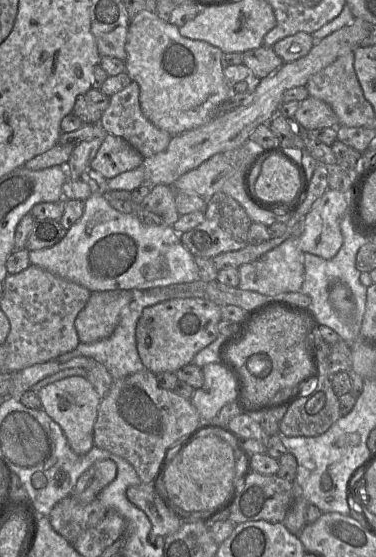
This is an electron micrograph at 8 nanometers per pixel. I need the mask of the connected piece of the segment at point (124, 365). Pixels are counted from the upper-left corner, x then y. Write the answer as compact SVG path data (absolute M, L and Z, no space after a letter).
M165 286L161 287L160 289L151 288L148 290L131 291L134 292L133 300L128 306L126 306L122 310L120 315L120 321L111 336L94 343L80 342L76 349L71 352L60 355L59 357L53 360L56 360L58 362L67 362L75 357L93 358L102 363L108 369L114 380L123 379L129 375L135 374L146 369L139 357L136 347L135 330L138 319L140 318L144 308L169 300L169 295L171 292L182 293L185 292L186 289L169 289L169 286Z

